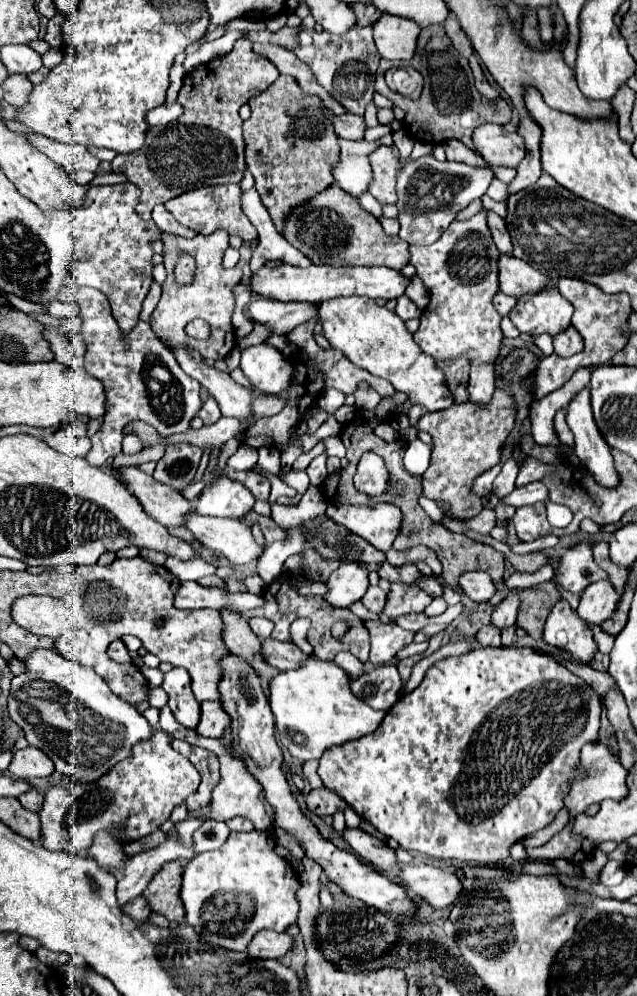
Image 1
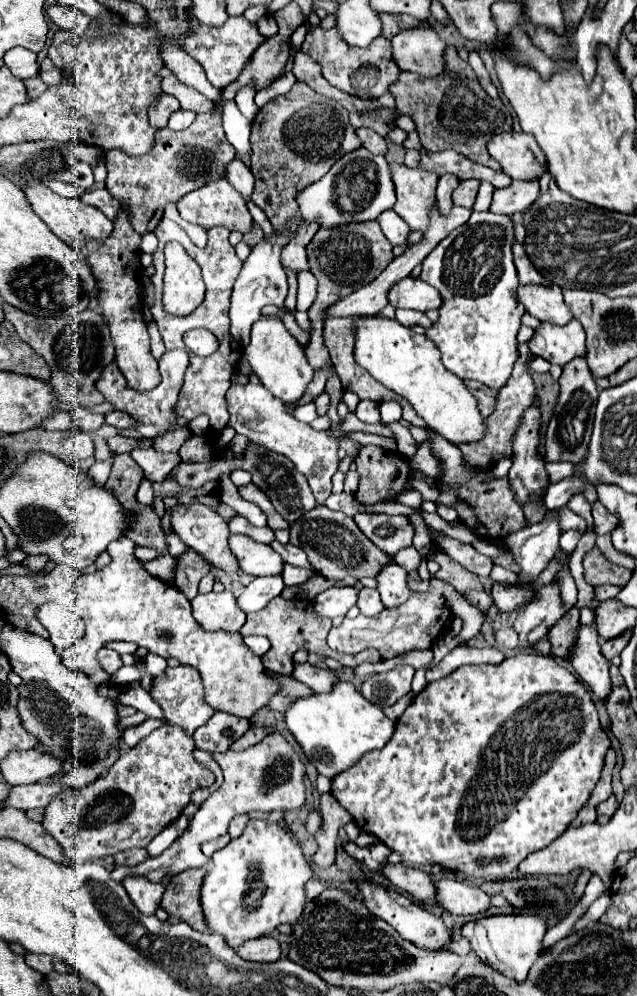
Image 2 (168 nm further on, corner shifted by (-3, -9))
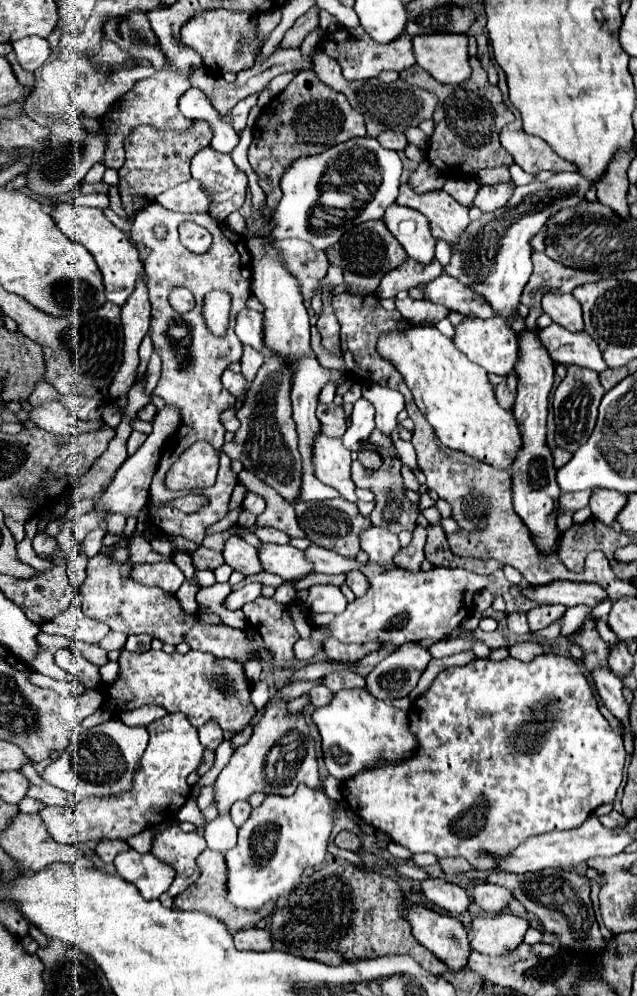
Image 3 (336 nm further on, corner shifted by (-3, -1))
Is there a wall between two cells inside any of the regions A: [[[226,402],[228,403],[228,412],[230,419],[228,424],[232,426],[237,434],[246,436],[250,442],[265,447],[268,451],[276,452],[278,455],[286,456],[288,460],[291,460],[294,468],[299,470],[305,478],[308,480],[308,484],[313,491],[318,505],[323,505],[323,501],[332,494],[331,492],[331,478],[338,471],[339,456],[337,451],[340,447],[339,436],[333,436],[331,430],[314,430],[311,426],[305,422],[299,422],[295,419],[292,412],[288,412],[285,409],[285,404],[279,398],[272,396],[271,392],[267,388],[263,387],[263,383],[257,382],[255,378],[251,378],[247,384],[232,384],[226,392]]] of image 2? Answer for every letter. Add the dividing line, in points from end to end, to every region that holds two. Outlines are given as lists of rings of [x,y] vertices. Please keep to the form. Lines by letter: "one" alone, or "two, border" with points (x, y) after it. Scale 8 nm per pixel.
A: one

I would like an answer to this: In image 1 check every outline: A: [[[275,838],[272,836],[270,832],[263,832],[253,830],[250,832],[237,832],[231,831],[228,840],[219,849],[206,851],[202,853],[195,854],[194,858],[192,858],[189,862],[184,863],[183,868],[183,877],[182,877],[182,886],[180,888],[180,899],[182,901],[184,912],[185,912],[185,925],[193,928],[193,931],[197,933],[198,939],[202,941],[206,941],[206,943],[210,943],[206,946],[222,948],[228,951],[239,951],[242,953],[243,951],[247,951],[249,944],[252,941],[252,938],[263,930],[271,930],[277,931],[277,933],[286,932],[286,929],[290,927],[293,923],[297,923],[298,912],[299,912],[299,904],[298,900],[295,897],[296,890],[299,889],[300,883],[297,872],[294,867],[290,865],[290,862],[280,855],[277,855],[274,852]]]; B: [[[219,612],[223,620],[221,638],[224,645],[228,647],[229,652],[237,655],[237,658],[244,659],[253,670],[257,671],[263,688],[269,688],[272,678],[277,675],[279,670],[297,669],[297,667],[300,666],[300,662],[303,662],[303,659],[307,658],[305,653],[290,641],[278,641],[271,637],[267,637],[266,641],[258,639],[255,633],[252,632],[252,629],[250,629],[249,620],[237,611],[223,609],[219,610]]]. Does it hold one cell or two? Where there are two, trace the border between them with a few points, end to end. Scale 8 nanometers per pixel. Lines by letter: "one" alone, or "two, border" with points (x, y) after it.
A: one
B: two, border (262, 641), (260, 643), (262, 658), (279, 669)

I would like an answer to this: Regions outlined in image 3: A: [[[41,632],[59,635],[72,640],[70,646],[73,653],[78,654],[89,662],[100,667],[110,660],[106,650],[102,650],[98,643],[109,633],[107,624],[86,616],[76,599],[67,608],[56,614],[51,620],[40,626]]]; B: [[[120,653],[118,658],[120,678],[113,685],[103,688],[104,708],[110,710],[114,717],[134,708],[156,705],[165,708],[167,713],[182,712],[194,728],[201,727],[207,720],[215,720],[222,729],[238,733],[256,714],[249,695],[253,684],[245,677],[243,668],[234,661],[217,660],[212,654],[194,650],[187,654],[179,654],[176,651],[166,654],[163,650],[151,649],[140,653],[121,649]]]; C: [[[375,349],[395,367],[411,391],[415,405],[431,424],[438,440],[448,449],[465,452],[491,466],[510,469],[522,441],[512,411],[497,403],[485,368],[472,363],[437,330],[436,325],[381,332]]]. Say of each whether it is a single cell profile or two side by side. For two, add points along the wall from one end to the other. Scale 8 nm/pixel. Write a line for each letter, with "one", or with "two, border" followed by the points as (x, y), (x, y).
A: two, border (72, 641), (87, 641), (97, 645)
B: one
C: one

